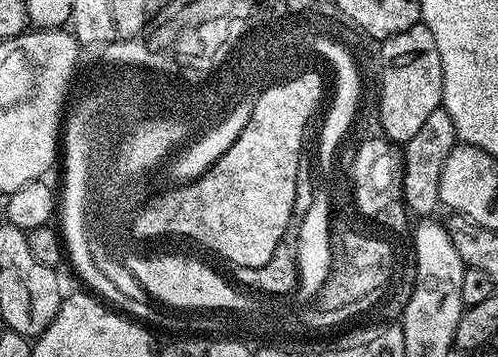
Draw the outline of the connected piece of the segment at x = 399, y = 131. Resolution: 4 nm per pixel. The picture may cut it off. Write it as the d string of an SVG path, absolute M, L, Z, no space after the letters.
M423 22L391 38L380 41L380 131L387 140L403 146L422 128L423 122L436 108L442 107L443 62L439 58L439 46L435 46L435 34Z

